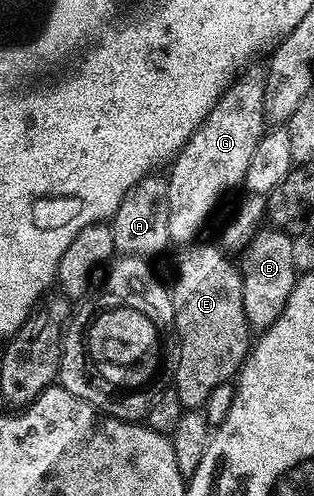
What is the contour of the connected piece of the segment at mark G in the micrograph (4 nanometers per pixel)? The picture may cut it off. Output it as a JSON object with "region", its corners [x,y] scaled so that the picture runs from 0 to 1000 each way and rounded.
{"region":[[[748,161],[723,179],[538,335],[541,357],[529,365],[541,419],[535,474],[557,496],[602,496],[621,484],[615,478],[653,458],[656,444],[678,433],[694,403],[729,381],[755,373],[761,379],[780,367],[815,288],[828,288],[834,270],[850,266],[841,169],[831,161],[771,161]]]}

